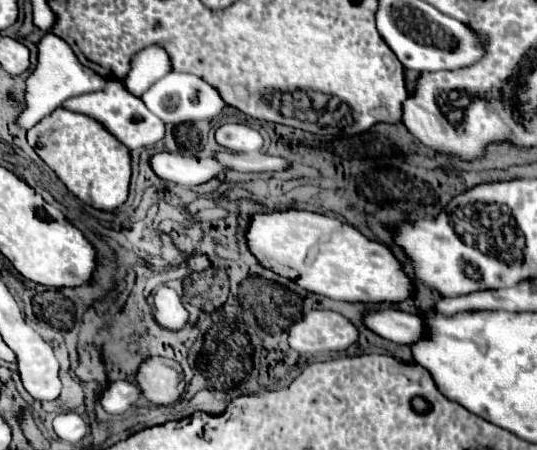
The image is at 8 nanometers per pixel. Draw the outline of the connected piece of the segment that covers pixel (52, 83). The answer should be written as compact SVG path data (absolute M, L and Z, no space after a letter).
M45 34L37 46L39 46L39 62L37 62L37 68L33 70L33 74L27 78L25 108L17 116L17 126L21 126L23 130L33 128L39 120L43 120L55 108L59 108L63 104L63 100L67 100L71 96L81 96L83 92L101 90L105 86L105 78L101 78L91 68L85 68L73 54L71 46L65 40L61 40L59 36Z

